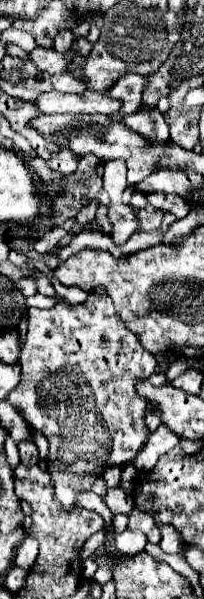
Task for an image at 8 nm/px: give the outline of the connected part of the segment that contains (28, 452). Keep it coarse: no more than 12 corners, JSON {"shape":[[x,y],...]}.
{"shape":[[17,443],[23,465],[37,465],[39,451],[35,443]]}

